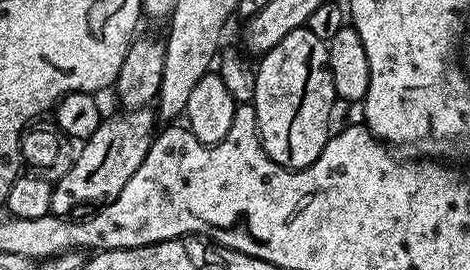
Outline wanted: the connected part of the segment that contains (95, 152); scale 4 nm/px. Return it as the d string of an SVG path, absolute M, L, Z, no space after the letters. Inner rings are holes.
M149 107L119 111L119 116L103 119L101 126L77 149L74 165L54 184L51 213L65 217L74 208L74 204L94 204L109 201L118 196L120 190L140 170L140 162L150 153L150 144L154 141L156 116Z

